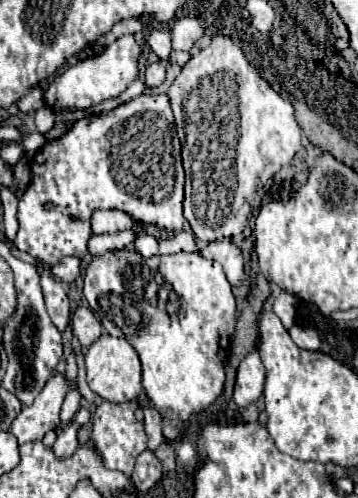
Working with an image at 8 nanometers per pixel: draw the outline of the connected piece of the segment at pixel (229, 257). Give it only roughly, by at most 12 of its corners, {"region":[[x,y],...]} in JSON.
{"region":[[211,242],[201,254],[221,262],[231,286],[245,278],[241,248],[233,242]]}

